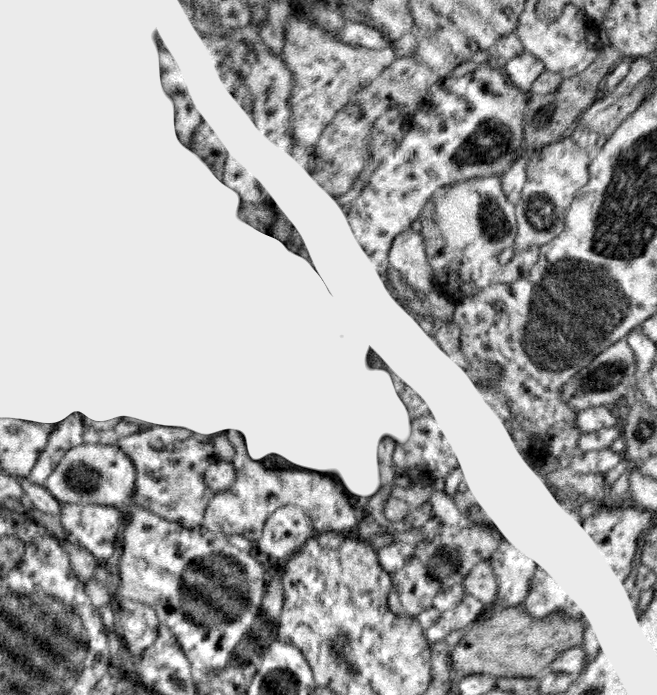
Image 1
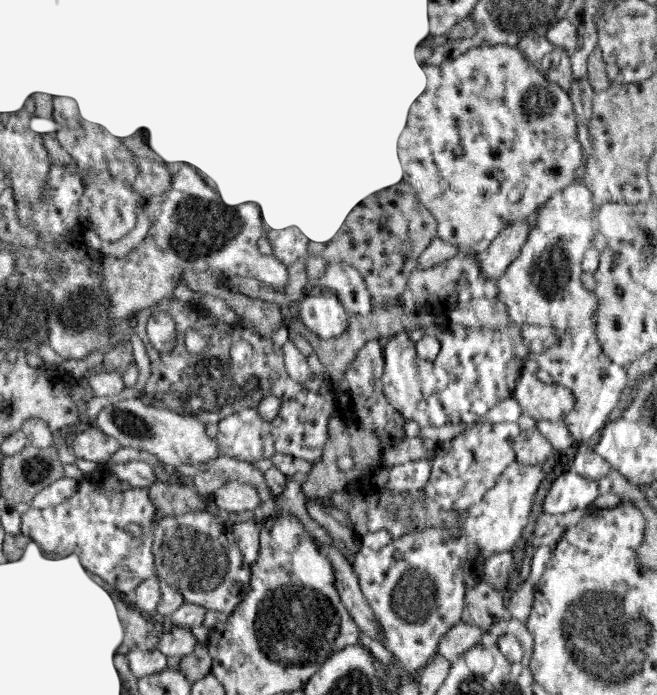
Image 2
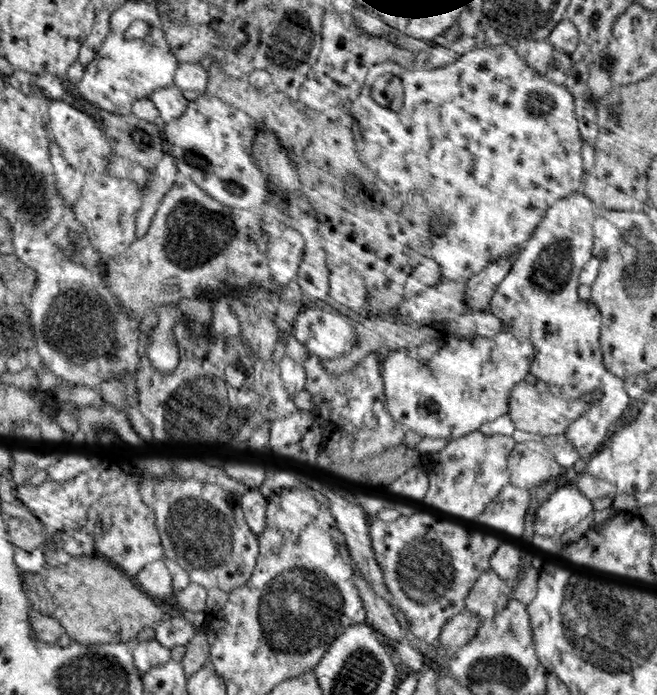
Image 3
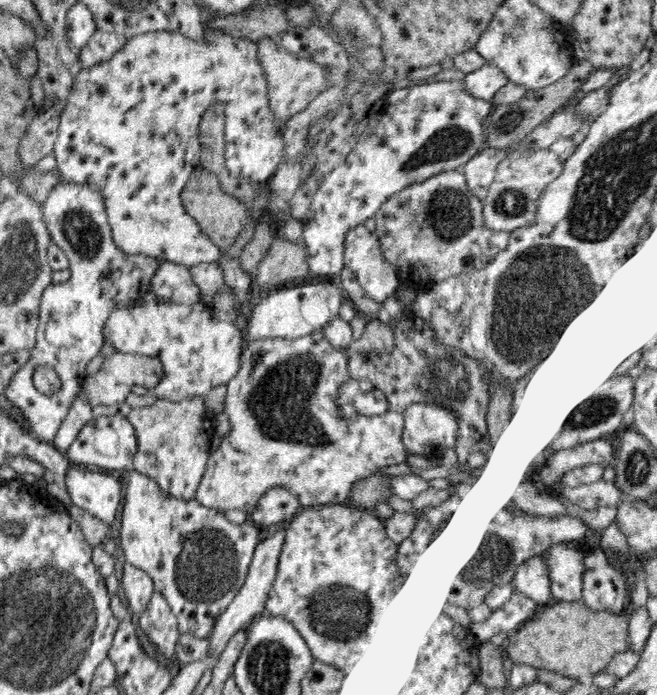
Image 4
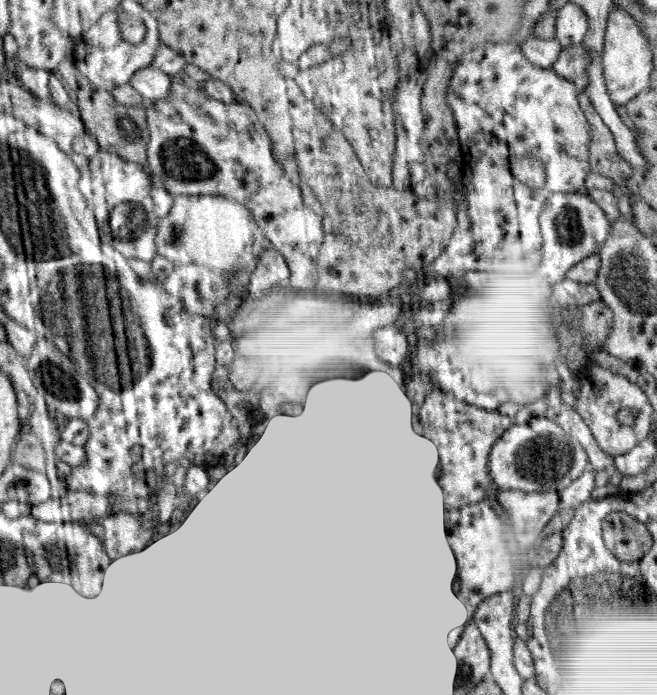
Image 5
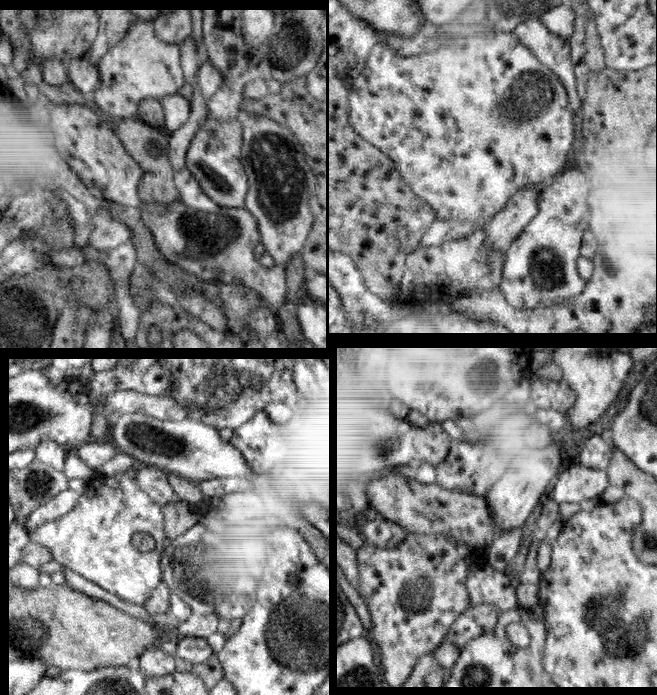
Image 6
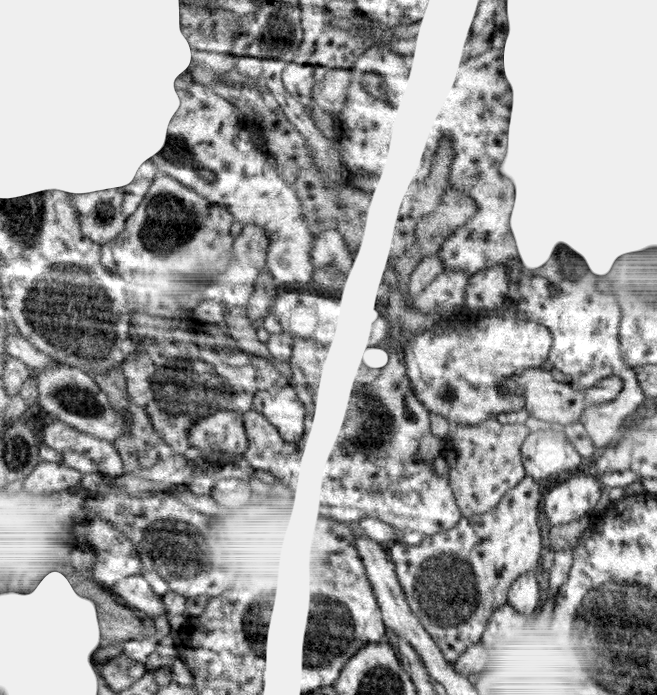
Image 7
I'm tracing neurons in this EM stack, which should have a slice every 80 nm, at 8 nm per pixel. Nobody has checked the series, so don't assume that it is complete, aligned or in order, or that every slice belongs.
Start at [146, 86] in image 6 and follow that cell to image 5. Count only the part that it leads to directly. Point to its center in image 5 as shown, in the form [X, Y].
[107, 61]

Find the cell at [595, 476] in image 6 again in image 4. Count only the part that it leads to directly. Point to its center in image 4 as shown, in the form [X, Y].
[101, 495]

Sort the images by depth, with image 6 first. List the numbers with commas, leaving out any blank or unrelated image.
6, 2, 3, 7, 4, 1, 5

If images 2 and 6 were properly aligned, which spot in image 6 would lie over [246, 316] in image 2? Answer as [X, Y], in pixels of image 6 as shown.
[243, 326]

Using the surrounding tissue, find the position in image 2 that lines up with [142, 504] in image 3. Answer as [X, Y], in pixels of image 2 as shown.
[137, 528]

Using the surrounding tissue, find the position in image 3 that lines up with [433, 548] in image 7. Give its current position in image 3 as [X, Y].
[415, 524]

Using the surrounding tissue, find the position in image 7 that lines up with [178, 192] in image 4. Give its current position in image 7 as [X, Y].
[479, 204]

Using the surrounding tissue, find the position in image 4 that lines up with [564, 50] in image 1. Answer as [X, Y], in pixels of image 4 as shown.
[537, 61]

